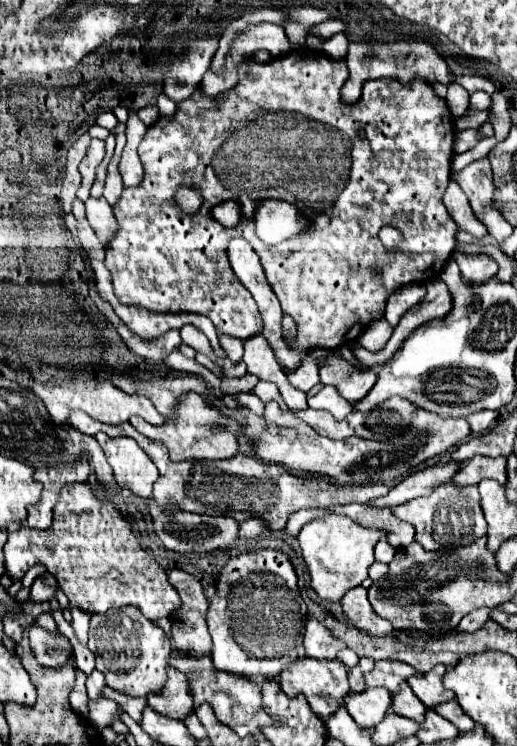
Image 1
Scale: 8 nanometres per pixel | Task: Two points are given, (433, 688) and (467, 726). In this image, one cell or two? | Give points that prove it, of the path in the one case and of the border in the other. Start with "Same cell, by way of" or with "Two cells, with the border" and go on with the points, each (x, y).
Two cells, with the border (435, 711), (436, 709), (438, 709), (440, 705), (443, 705), (445, 702), (456, 699)

